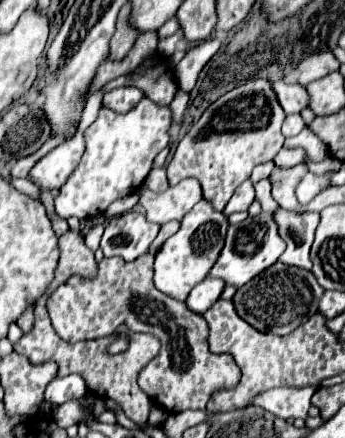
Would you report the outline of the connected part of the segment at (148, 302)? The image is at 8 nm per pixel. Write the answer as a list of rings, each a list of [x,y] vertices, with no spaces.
[[[144,254],[136,262],[124,262],[122,258],[102,258],[98,262],[98,272],[92,278],[82,278],[82,276],[70,276],[62,286],[58,286],[50,296],[48,296],[48,314],[54,330],[60,334],[62,340],[66,342],[78,342],[78,340],[92,340],[92,338],[102,338],[110,336],[116,330],[120,330],[120,324],[124,324],[132,332],[150,332],[156,338],[160,338],[162,348],[158,354],[158,360],[150,360],[146,368],[138,374],[138,386],[150,396],[150,400],[164,408],[170,414],[178,414],[184,410],[204,410],[206,402],[210,400],[214,390],[220,388],[232,388],[240,380],[240,370],[234,364],[232,356],[228,354],[210,354],[208,350],[208,326],[206,320],[200,314],[194,314],[184,302],[172,300],[170,296],[162,294],[156,290],[152,284],[152,264],[154,256]]]

